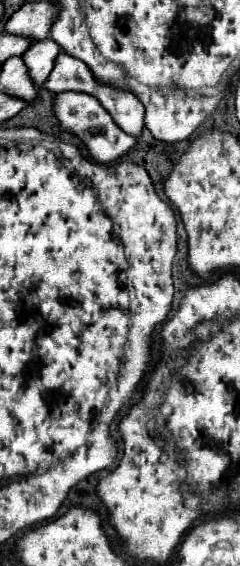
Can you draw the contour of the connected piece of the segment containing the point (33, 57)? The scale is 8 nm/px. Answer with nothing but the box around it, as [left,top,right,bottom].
[22,38,62,88]

